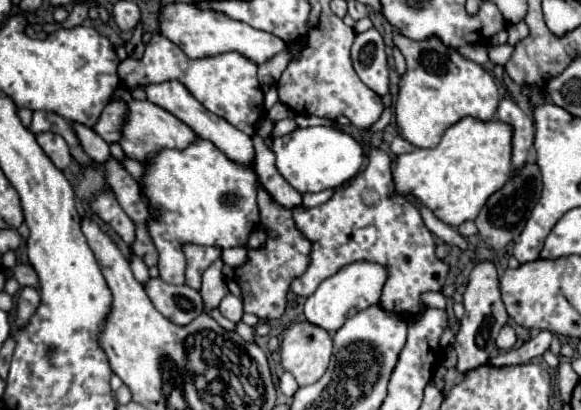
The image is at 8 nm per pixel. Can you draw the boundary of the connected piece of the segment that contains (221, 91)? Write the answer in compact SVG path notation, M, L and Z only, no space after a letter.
M155 33L145 47L143 59L137 61L137 59L127 57L125 61L121 61L119 77L121 77L121 85L127 89L135 89L147 83L161 83L161 81L177 79L191 91L191 95L205 109L223 117L233 127L237 127L239 131L251 137L255 133L255 121L263 115L263 91L257 79L257 65L235 51L219 53L213 57L189 59L175 43Z

